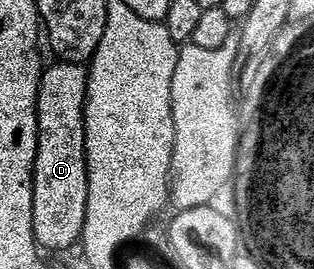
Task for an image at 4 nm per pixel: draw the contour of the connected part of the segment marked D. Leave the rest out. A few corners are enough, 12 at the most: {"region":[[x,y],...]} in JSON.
{"region":[[54,62],[38,91],[34,237],[47,253],[88,214],[83,65]]}

